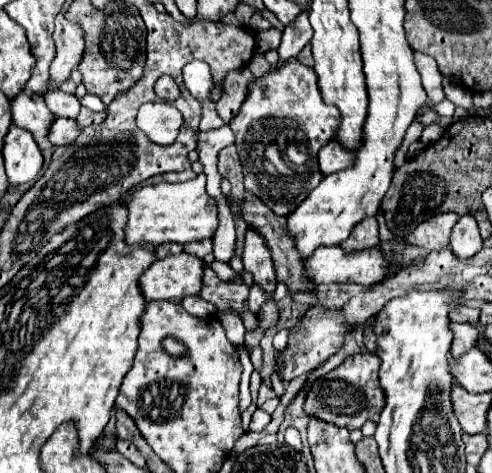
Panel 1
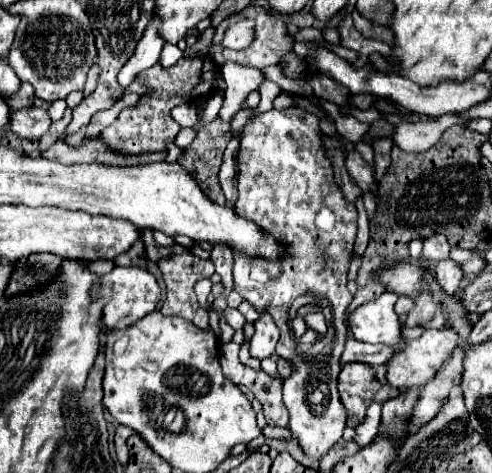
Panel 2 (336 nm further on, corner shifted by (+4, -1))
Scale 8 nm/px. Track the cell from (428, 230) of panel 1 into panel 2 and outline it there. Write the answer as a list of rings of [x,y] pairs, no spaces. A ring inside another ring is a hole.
[[[432,235],[432,237],[424,239],[422,257],[426,257],[432,263],[438,263],[442,259],[448,259],[448,255],[450,255],[450,243],[444,235]]]

